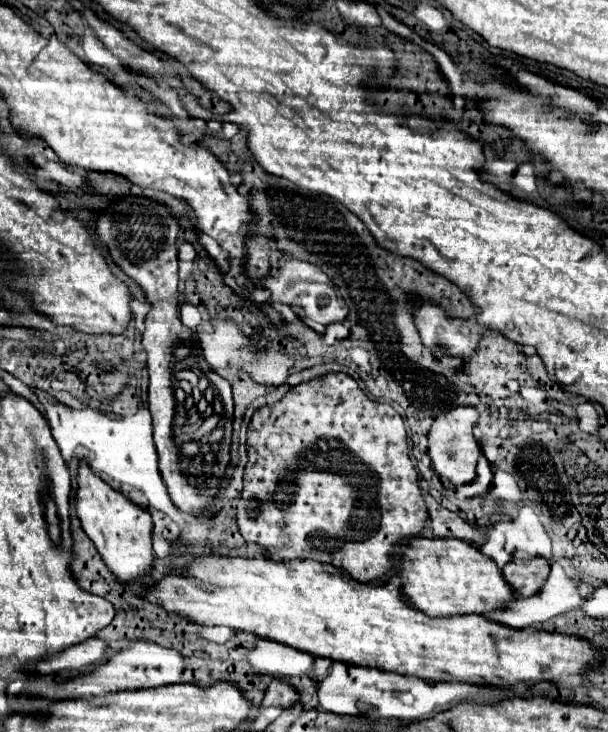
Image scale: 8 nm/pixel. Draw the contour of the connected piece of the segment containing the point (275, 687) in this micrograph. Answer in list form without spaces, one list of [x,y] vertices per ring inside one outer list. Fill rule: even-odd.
[[[272,677],[270,679],[270,685],[266,689],[266,695],[264,695],[264,701],[262,701],[262,709],[268,709],[270,705],[278,705],[278,707],[290,707],[298,701],[300,693],[294,685],[278,679],[278,677]]]

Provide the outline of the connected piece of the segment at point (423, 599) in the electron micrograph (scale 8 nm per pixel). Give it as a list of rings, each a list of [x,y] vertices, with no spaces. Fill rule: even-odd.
[[[418,537],[408,541],[400,553],[404,557],[402,591],[414,607],[430,617],[468,613],[482,615],[494,609],[506,609],[516,601],[516,593],[504,579],[498,565],[468,541]]]

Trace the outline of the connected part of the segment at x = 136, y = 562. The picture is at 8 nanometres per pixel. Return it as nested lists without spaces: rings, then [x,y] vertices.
[[[82,461],[78,473],[78,493],[76,493],[76,509],[78,519],[86,535],[94,541],[102,561],[110,569],[110,573],[126,585],[132,579],[140,579],[148,575],[154,567],[154,549],[152,549],[152,517],[148,511],[134,505],[122,493],[114,491],[100,477],[96,477],[90,467]]]

